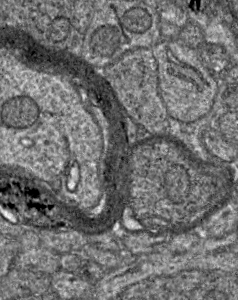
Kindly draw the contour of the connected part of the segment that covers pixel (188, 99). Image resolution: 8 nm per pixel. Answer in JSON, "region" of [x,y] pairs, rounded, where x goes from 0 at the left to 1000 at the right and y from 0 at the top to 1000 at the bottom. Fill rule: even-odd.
{"region":[[[681,130],[634,167],[660,207],[668,313],[710,390],[798,410],[861,387],[891,360],[920,270],[857,223],[832,167],[744,130]]]}

